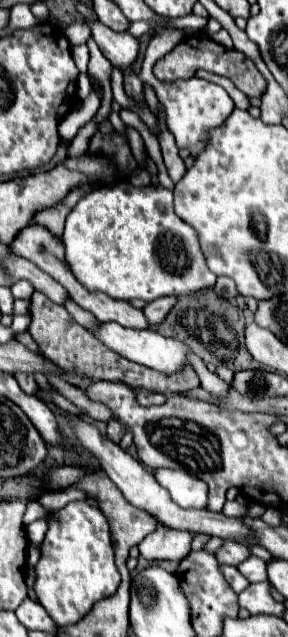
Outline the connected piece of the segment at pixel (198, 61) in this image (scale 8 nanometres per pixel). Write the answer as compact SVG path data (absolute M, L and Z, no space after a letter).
M204 35L184 37L166 57L156 61L154 75L162 81L176 81L176 79L184 79L184 77L194 77L194 73L198 69L228 77L246 97L262 97L262 93L266 91L266 79L260 75L260 71L252 63L252 59L248 59L244 53L240 53L236 49L226 49L224 45L212 41Z

